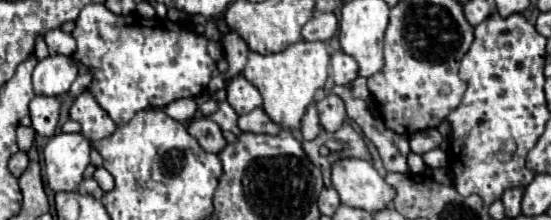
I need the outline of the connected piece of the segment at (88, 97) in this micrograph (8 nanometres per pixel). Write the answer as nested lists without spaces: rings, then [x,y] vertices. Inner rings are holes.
[[[82,92],[74,104],[70,106],[70,120],[80,122],[82,136],[88,136],[88,140],[94,144],[96,140],[102,140],[110,136],[116,130],[116,124],[112,118],[98,106],[94,96],[90,92]]]

